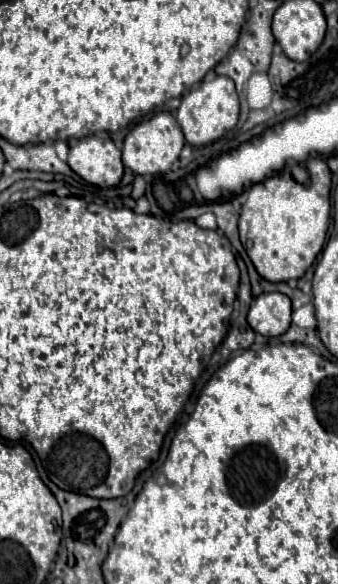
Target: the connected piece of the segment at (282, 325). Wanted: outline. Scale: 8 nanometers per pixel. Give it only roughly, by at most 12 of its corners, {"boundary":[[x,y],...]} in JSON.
{"boundary":[[282,292],[260,294],[248,324],[262,336],[290,328],[292,302]]}

